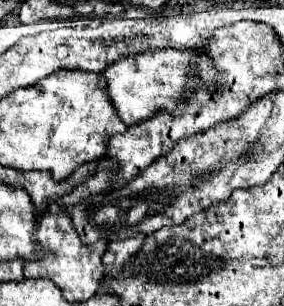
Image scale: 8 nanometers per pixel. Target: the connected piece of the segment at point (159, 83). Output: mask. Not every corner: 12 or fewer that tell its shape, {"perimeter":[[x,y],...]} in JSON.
{"perimeter":[[145,50],[103,72],[127,126],[181,102],[189,64],[213,86],[197,50]]}

